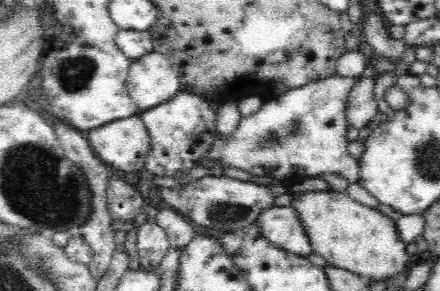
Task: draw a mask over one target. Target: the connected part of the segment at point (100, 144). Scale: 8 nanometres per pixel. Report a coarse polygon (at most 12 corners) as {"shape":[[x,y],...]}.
{"shape":[[140,115],[85,135],[114,168],[145,166],[150,141]]}

